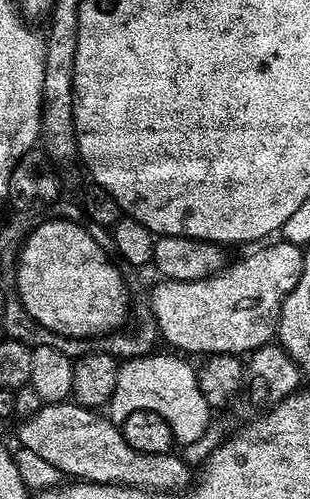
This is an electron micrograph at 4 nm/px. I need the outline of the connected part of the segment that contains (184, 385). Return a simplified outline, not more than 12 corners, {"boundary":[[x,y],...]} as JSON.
{"boundary":[[178,354],[119,368],[119,413],[156,411],[191,447],[213,408]]}

